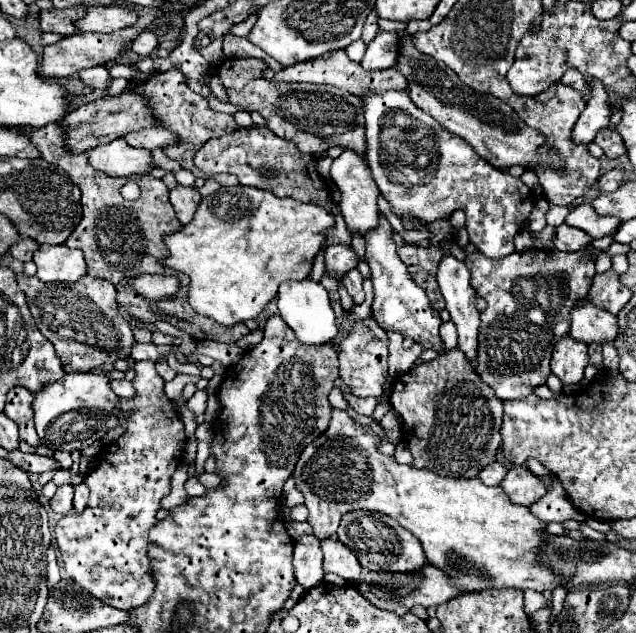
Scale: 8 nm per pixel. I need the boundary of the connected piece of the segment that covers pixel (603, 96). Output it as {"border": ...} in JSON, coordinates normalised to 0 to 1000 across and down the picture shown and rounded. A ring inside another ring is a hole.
{"border":[[[925,133],[925,142],[931,155],[925,158],[918,177],[912,180],[906,199],[903,199],[903,224],[928,227],[940,205],[959,199],[962,171],[956,164],[956,148],[943,133]]]}

